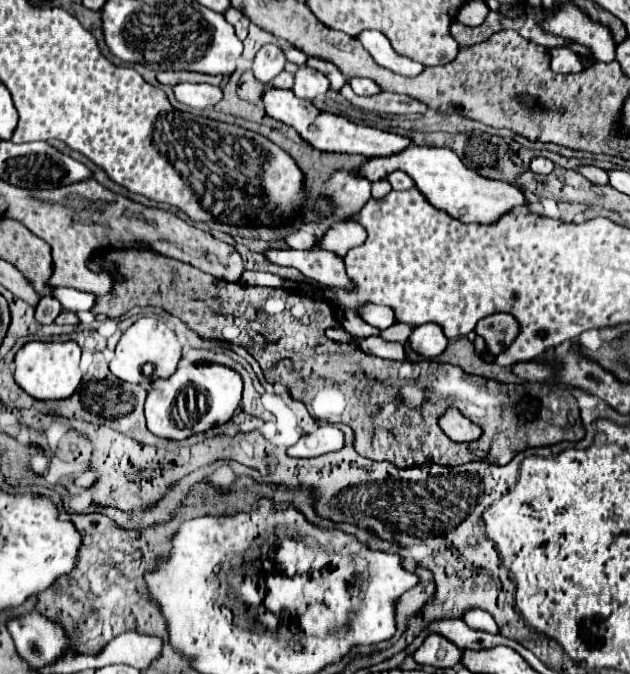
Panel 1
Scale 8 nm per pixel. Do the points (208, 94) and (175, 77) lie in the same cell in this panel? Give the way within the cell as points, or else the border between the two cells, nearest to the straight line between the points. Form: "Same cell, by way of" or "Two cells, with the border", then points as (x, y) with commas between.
Two cells, with the border (172, 86), (180, 83), (209, 83), (210, 85), (221, 86)

